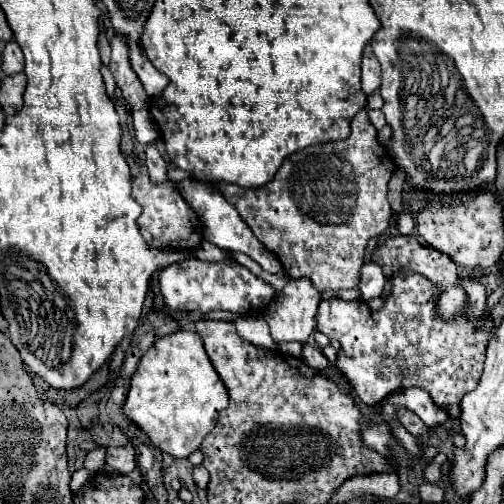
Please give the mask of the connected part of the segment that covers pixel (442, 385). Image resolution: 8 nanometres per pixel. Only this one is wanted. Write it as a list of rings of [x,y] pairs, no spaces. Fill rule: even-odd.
[[[400,269],[394,273],[392,293],[384,299],[384,305],[378,311],[372,311],[366,305],[356,305],[356,301],[342,301],[342,299],[320,301],[316,315],[318,319],[316,329],[326,337],[340,341],[336,365],[348,377],[362,403],[376,405],[396,389],[420,387],[428,391],[432,401],[444,407],[452,419],[460,417],[462,413],[460,399],[472,389],[476,389],[480,381],[480,373],[484,367],[484,351],[492,331],[492,319],[486,307],[486,299],[488,299],[486,287],[478,279],[466,275],[460,275],[458,281],[466,291],[466,309],[462,309],[460,317],[456,317],[454,321],[442,319],[436,309],[440,289],[436,285],[430,285],[430,281],[426,281],[426,277],[422,277],[420,273],[410,273],[410,269]]]

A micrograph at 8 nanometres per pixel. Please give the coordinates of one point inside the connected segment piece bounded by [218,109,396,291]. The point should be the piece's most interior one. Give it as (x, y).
(325, 203)

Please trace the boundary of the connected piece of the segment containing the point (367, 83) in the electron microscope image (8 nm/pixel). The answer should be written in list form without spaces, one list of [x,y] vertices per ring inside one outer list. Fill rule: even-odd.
[[[368,43],[362,53],[362,89],[366,95],[370,95],[378,87],[380,87],[380,63],[374,57],[372,45]]]

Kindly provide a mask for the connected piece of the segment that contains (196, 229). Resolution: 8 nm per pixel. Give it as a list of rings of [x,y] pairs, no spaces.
[[[140,171],[132,179],[132,197],[142,205],[142,215],[138,217],[138,225],[140,225],[140,233],[144,235],[144,239],[150,247],[194,249],[200,245],[200,241],[202,241],[200,221],[198,221],[196,213],[190,209],[190,205],[184,201],[184,197],[180,195],[176,183],[164,181],[160,185],[154,185],[154,183],[150,183],[148,173]]]

